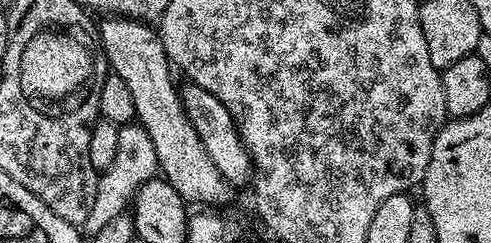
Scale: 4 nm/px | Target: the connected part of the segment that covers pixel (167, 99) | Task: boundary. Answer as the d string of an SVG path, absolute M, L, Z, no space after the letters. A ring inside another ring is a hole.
M109 16L99 26L99 41L108 69L119 76L119 80L127 80L127 89L135 99L136 121L151 136L151 144L155 144L155 156L160 177L179 192L186 203L201 202L205 208L221 208L235 194L234 187L215 168L215 160L207 156L207 148L203 140L199 140L199 132L191 124L181 103L178 87L173 87L173 78L169 75L171 63L161 43L160 33L153 30L148 21L135 18Z

